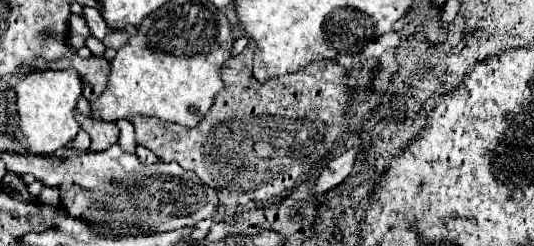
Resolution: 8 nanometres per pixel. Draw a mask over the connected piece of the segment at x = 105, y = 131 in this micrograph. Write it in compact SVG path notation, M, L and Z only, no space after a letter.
M78 111L75 112L75 119L79 122L82 130L87 132L92 139L88 151L106 151L108 147L112 147L114 143L118 143L118 127L114 123L102 123L102 121L92 121L80 114Z

